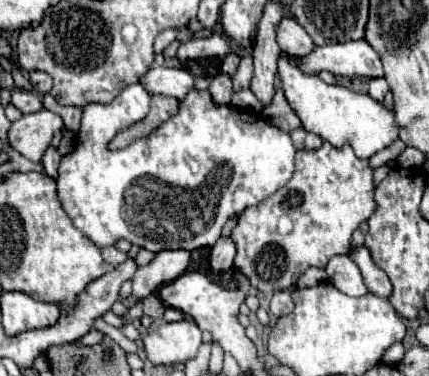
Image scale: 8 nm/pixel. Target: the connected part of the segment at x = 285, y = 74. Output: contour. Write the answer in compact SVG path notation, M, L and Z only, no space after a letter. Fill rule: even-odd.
M284 55L278 59L278 75L280 87L290 107L294 107L294 113L300 117L304 129L330 141L334 147L350 143L358 157L368 159L400 137L400 131L394 125L394 113L386 111L370 95L356 93L342 85L328 85L320 77L308 77L300 69L292 67Z

